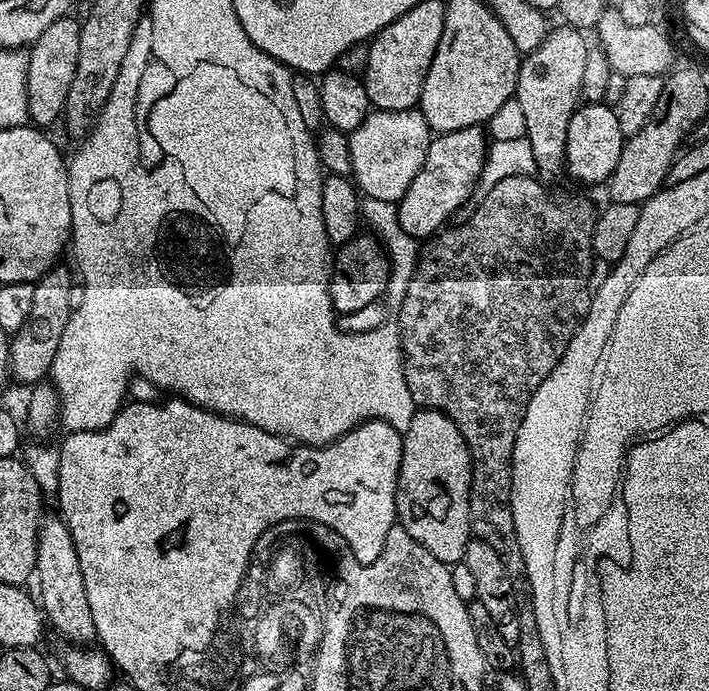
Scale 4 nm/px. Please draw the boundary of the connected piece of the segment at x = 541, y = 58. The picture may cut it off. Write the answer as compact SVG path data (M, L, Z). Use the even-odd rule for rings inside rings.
M553 27L547 38L521 59L514 97L526 120L525 136L538 158L537 173L544 178L558 175L565 167L566 130L581 103L582 74L586 70L586 54L590 47L581 29L559 27Z

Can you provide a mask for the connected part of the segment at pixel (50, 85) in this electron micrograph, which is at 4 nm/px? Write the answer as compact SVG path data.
M69 14L58 18L58 22L46 26L42 34L27 49L26 94L28 95L28 120L44 130L61 119L64 114L66 94L70 94L70 82L74 82L74 70L78 70L78 42L81 21Z

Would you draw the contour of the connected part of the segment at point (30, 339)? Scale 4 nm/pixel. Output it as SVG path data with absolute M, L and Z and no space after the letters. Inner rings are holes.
M63 266L51 268L41 280L35 281L34 303L30 318L22 322L22 330L11 333L8 349L8 370L13 381L33 386L41 383L51 373L54 354L58 354L58 342L62 342L62 330L70 322L74 307L72 276Z

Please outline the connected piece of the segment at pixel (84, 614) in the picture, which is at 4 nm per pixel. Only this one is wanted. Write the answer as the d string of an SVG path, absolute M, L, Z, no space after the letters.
M45 515L38 530L36 570L34 584L40 587L38 603L46 617L73 645L88 646L96 640L94 618L90 614L90 601L86 598L86 582L82 582L82 566L78 562L78 550L74 538L59 515Z

